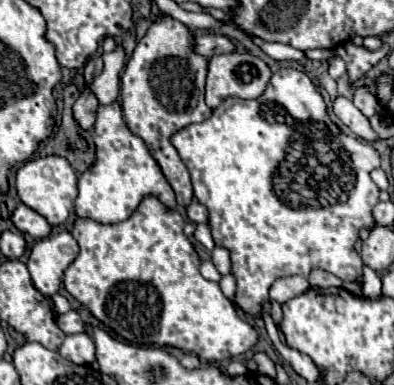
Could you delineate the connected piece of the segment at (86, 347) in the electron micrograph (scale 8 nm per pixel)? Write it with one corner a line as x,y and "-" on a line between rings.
86,333
66,335
58,353
76,365
88,365
94,361
94,341

